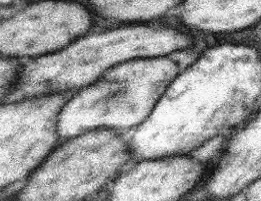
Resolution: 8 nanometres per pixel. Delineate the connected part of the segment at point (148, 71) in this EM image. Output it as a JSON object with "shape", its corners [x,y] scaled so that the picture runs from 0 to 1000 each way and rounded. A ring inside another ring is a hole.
{"shape":[[[651,274],[506,294],[441,323],[352,423],[276,463],[222,567],[218,657],[234,701],[375,637],[414,637],[460,672],[536,622],[575,572],[644,418],[690,363],[693,333],[651,294]]]}

